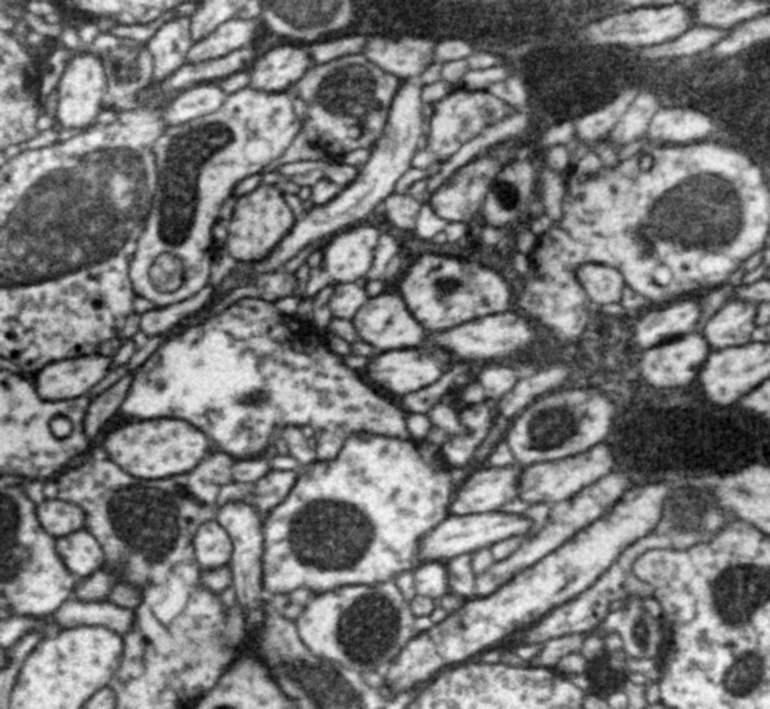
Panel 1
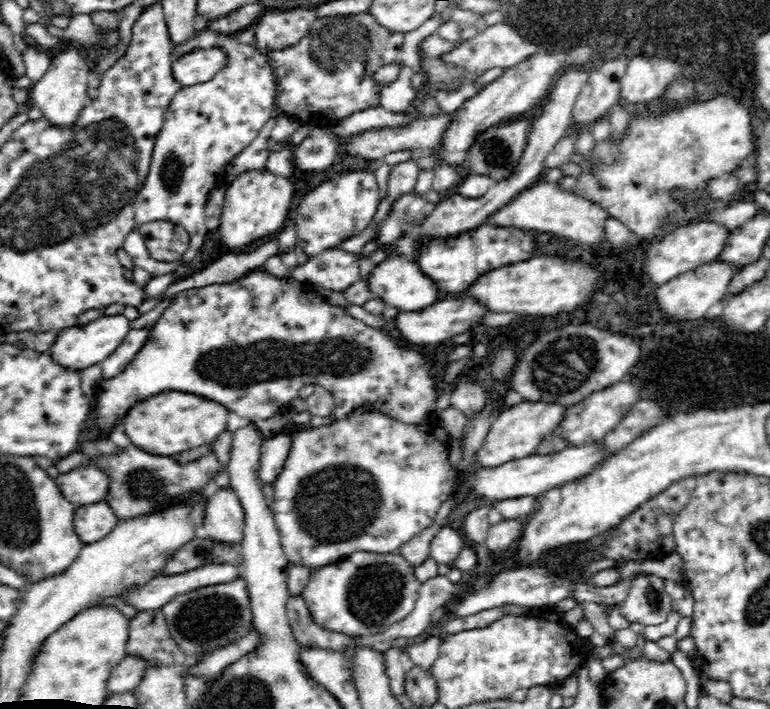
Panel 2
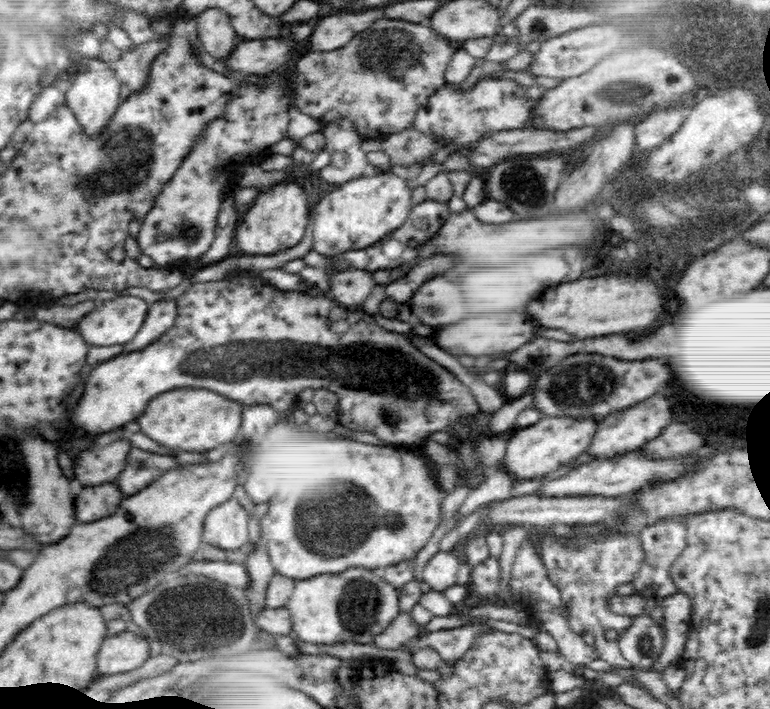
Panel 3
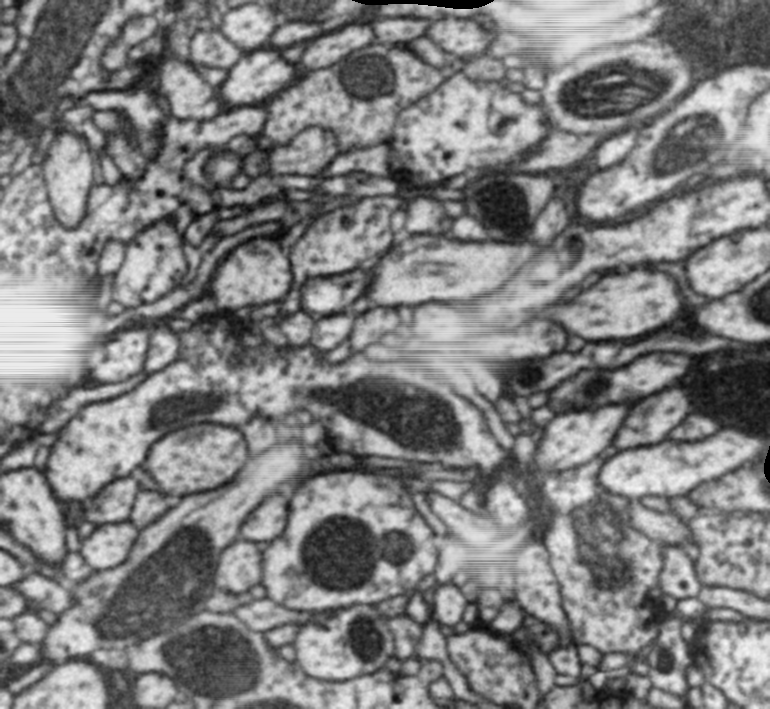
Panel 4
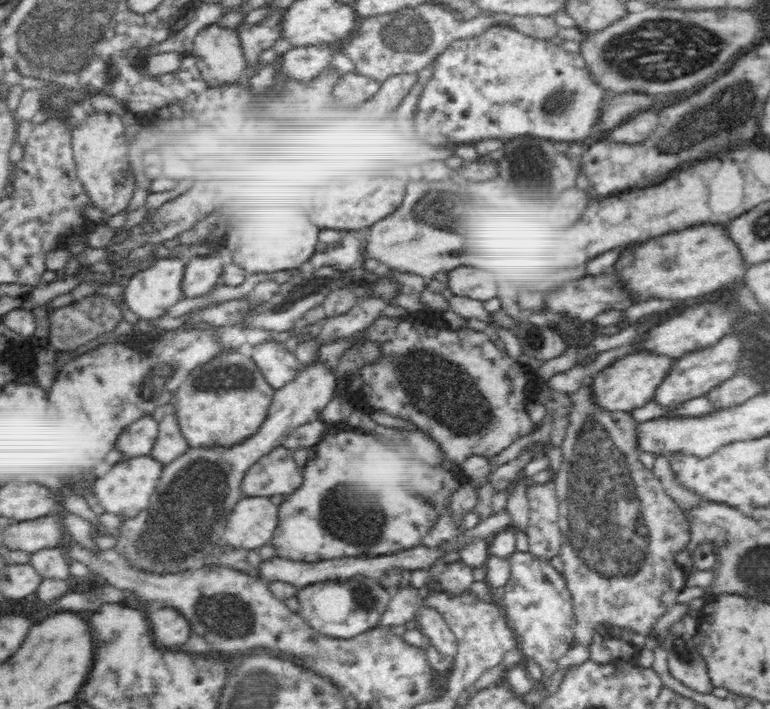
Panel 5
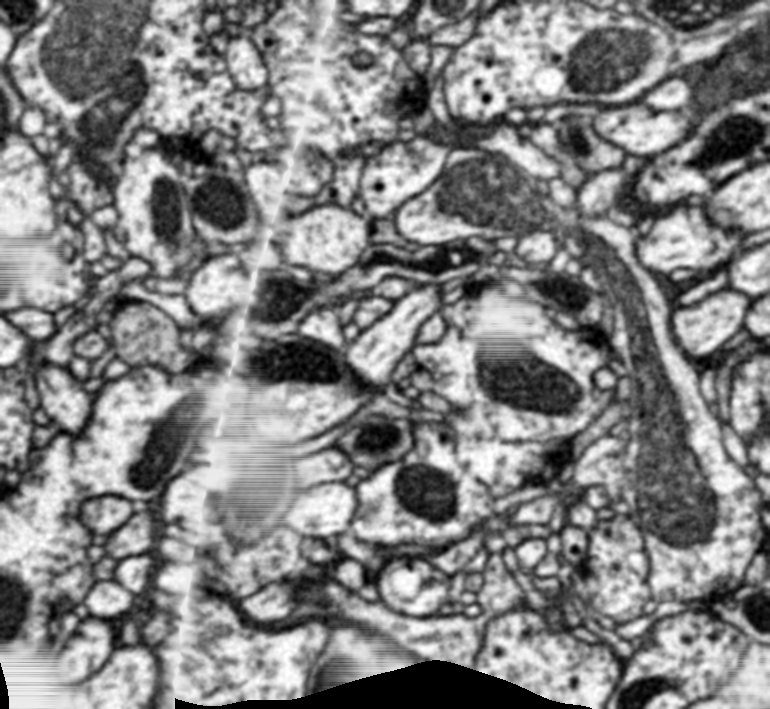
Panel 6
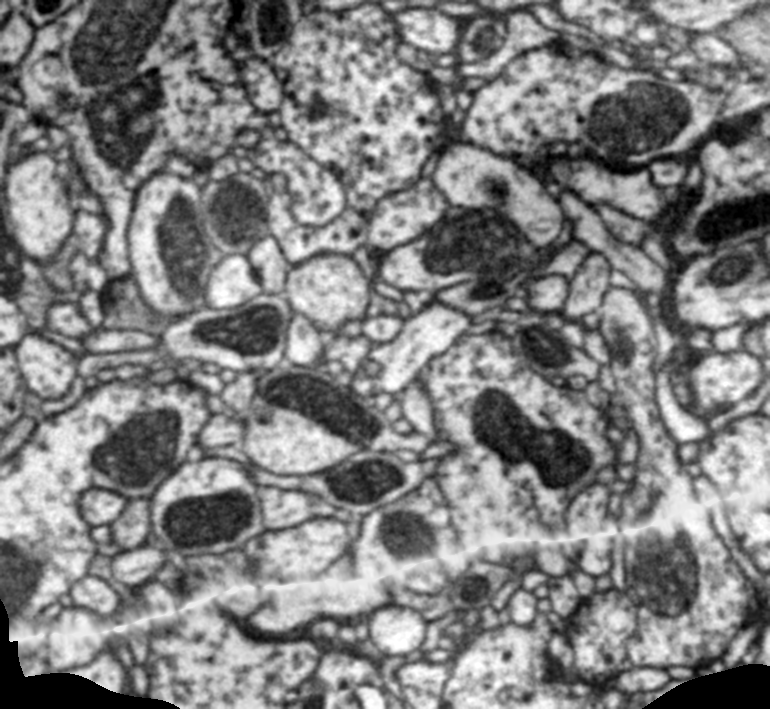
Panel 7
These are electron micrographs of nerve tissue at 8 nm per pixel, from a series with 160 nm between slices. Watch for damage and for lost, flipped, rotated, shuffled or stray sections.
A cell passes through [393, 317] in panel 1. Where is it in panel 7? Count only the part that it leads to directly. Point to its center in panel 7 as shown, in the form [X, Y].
[548, 294]

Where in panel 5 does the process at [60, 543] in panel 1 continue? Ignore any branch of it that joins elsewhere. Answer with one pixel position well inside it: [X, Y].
[128, 490]

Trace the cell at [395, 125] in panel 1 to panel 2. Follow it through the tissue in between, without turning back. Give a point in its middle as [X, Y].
[398, 97]

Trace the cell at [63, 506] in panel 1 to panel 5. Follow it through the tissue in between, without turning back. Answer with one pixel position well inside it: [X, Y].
[141, 437]

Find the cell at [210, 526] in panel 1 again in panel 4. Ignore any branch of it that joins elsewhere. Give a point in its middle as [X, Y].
[239, 571]

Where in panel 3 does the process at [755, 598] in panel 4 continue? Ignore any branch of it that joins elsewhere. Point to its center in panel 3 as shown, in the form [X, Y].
[677, 607]

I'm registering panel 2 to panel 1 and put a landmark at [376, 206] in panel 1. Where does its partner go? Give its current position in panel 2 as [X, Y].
[366, 167]

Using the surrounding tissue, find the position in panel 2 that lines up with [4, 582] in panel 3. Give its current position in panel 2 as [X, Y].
[16, 603]

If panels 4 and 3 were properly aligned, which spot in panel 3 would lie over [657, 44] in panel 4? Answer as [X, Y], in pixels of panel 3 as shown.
[691, 40]

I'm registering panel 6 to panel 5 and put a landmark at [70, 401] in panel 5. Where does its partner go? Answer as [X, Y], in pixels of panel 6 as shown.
[128, 415]

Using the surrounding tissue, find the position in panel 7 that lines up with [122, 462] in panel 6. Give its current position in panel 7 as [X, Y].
[110, 460]

